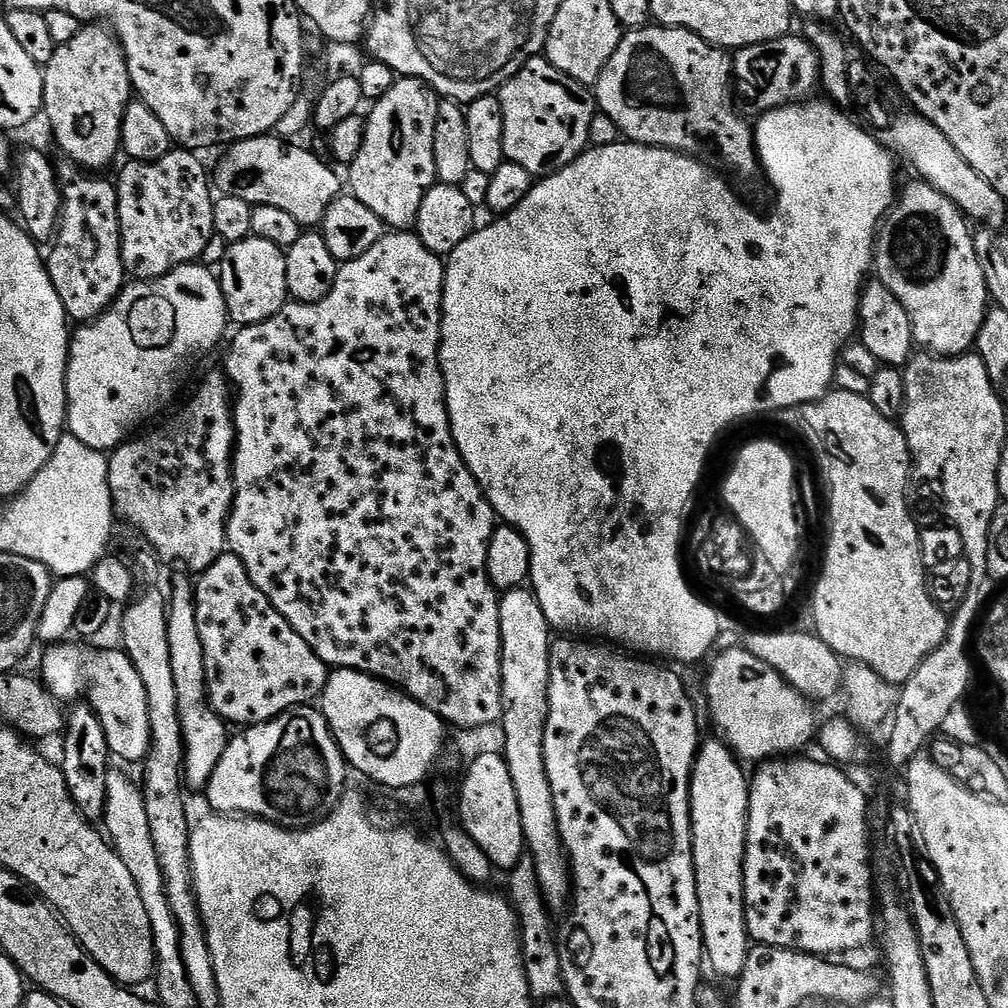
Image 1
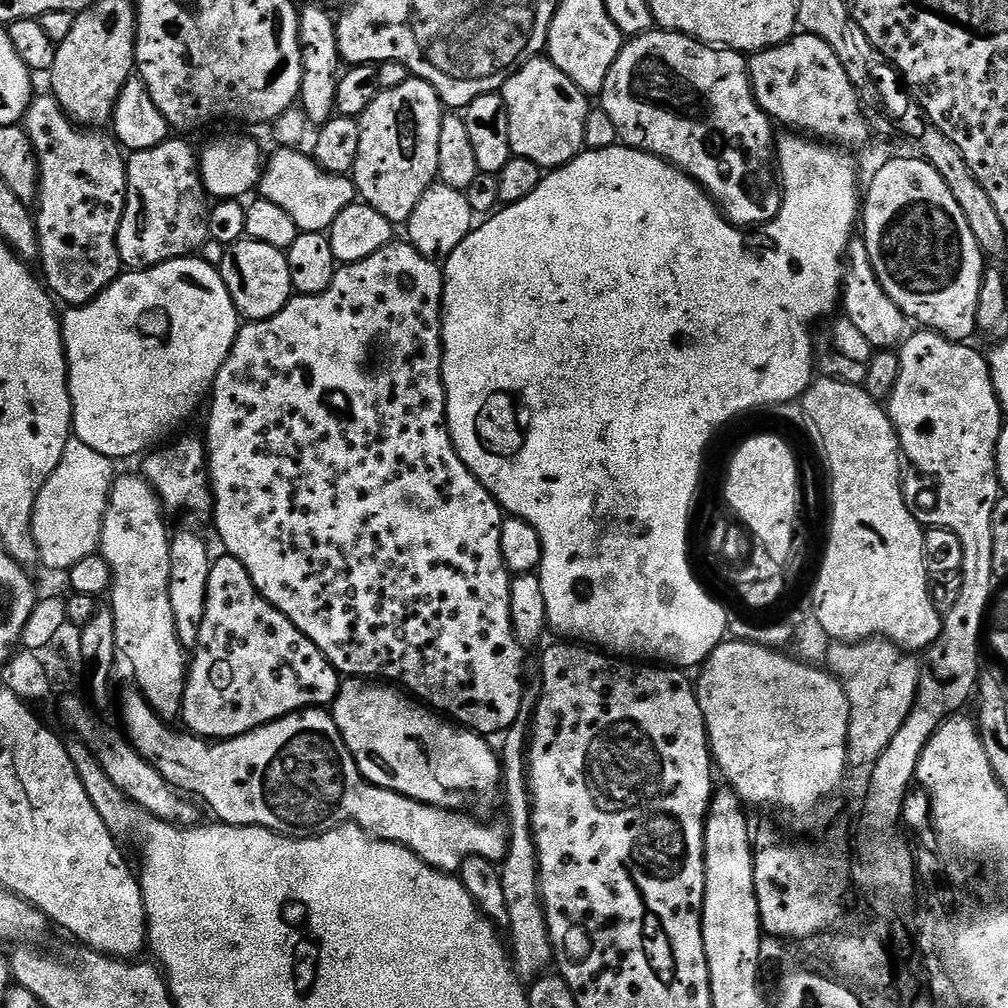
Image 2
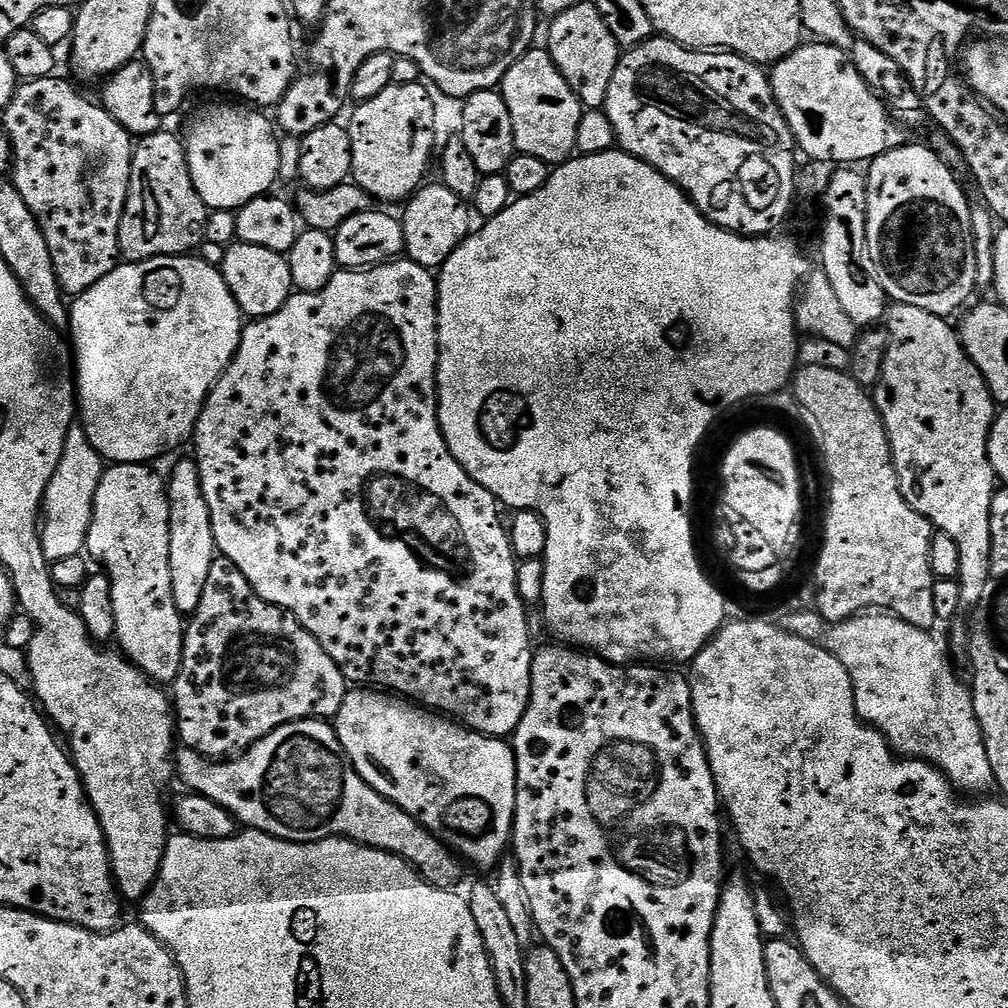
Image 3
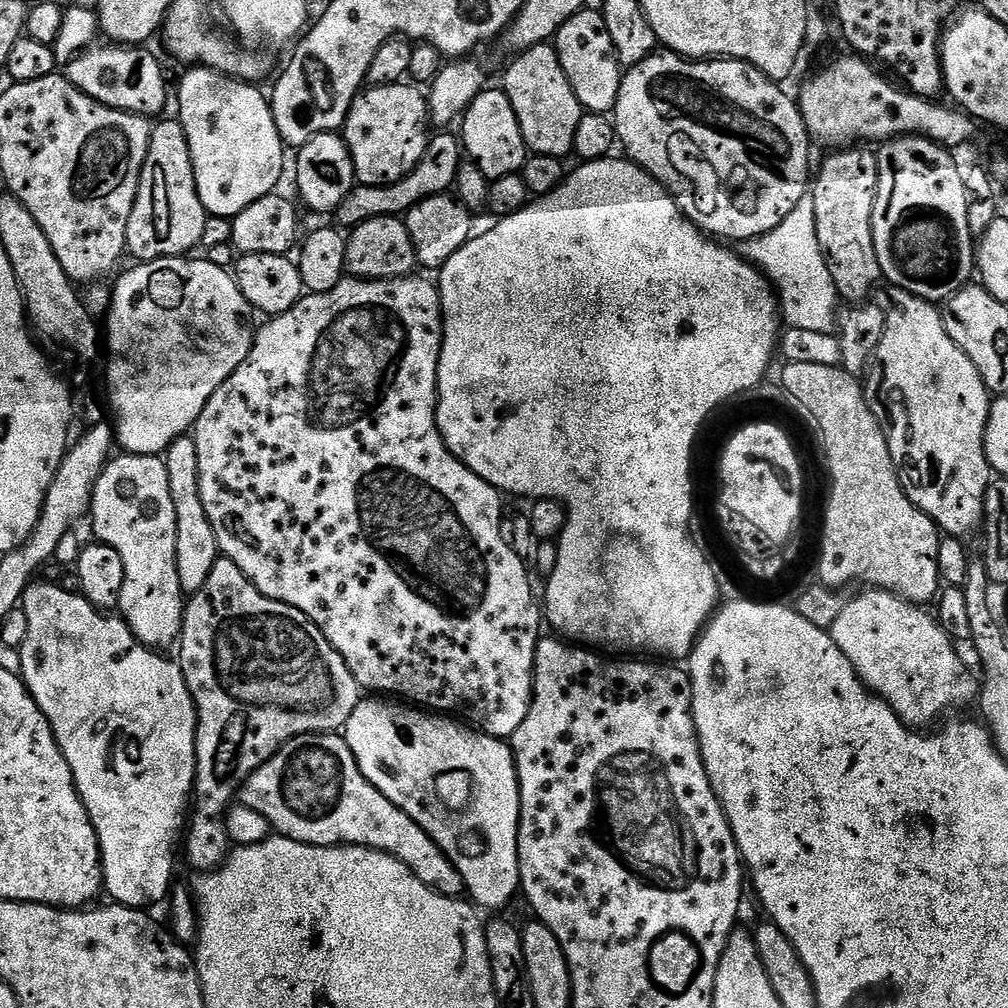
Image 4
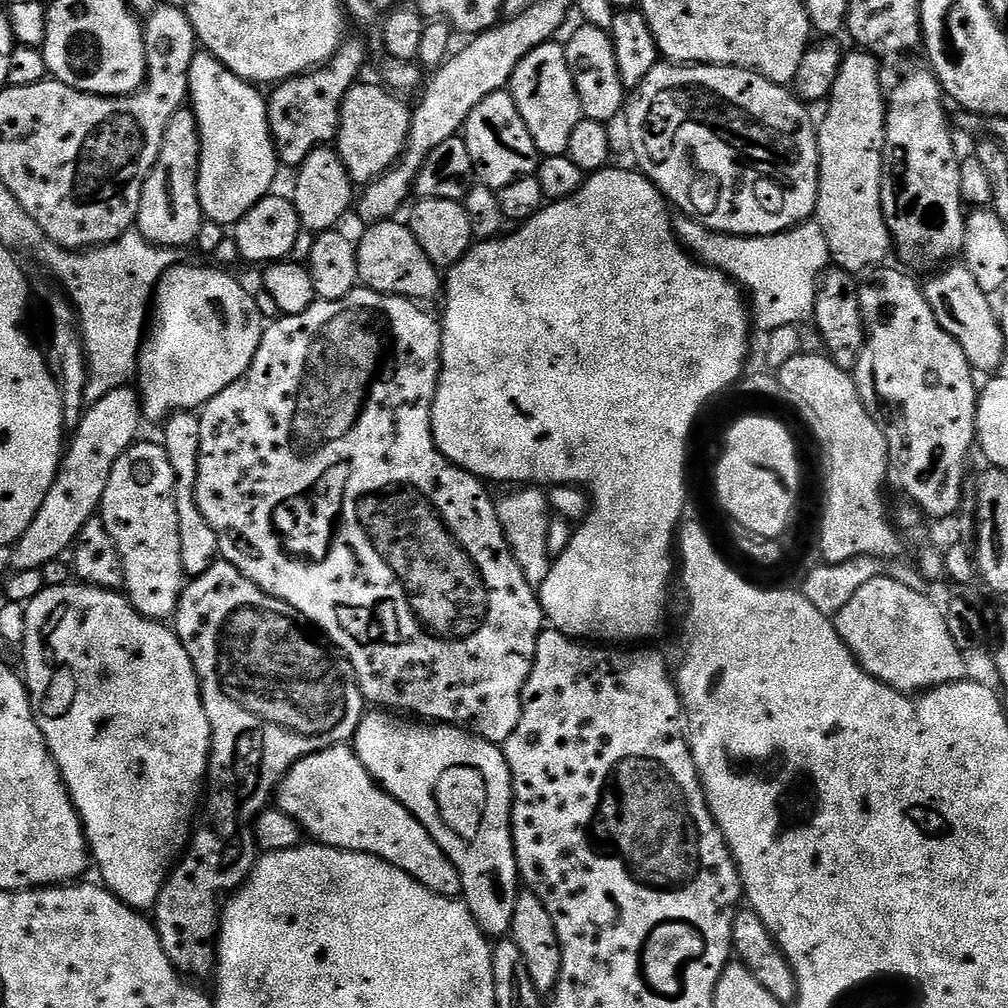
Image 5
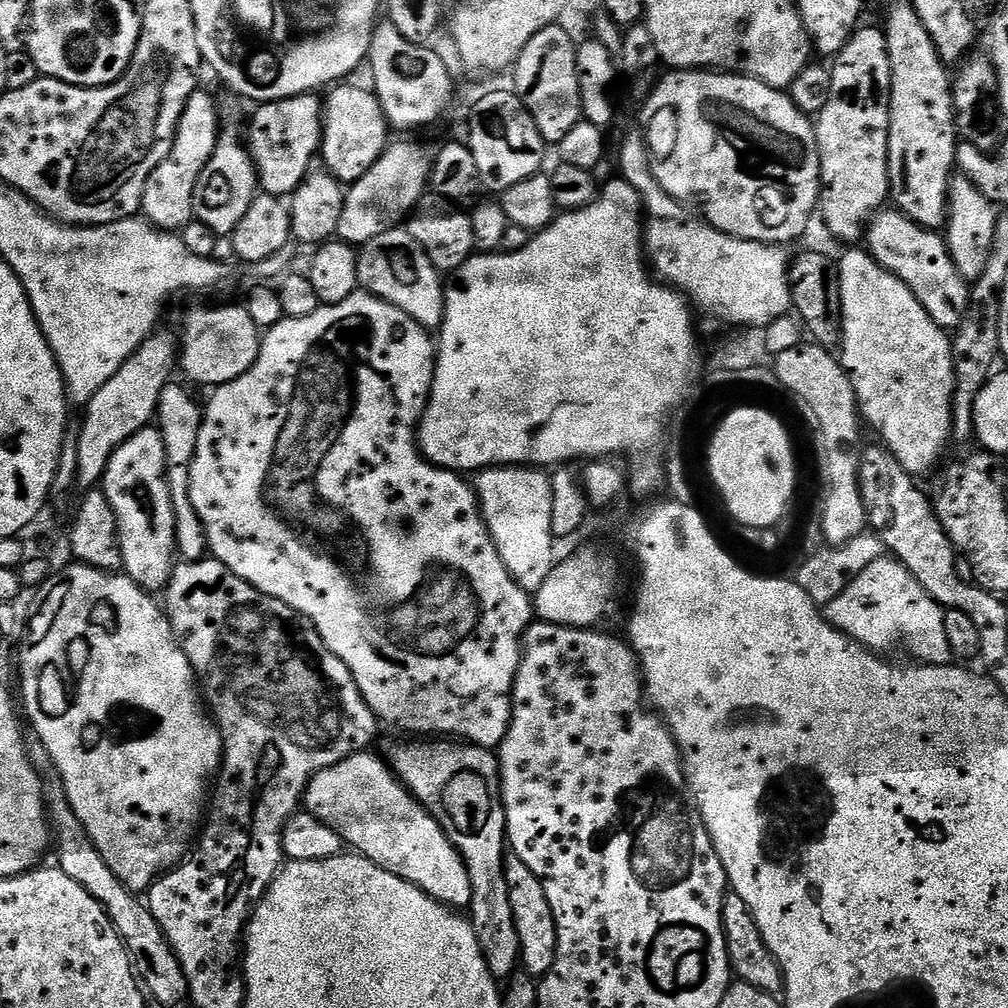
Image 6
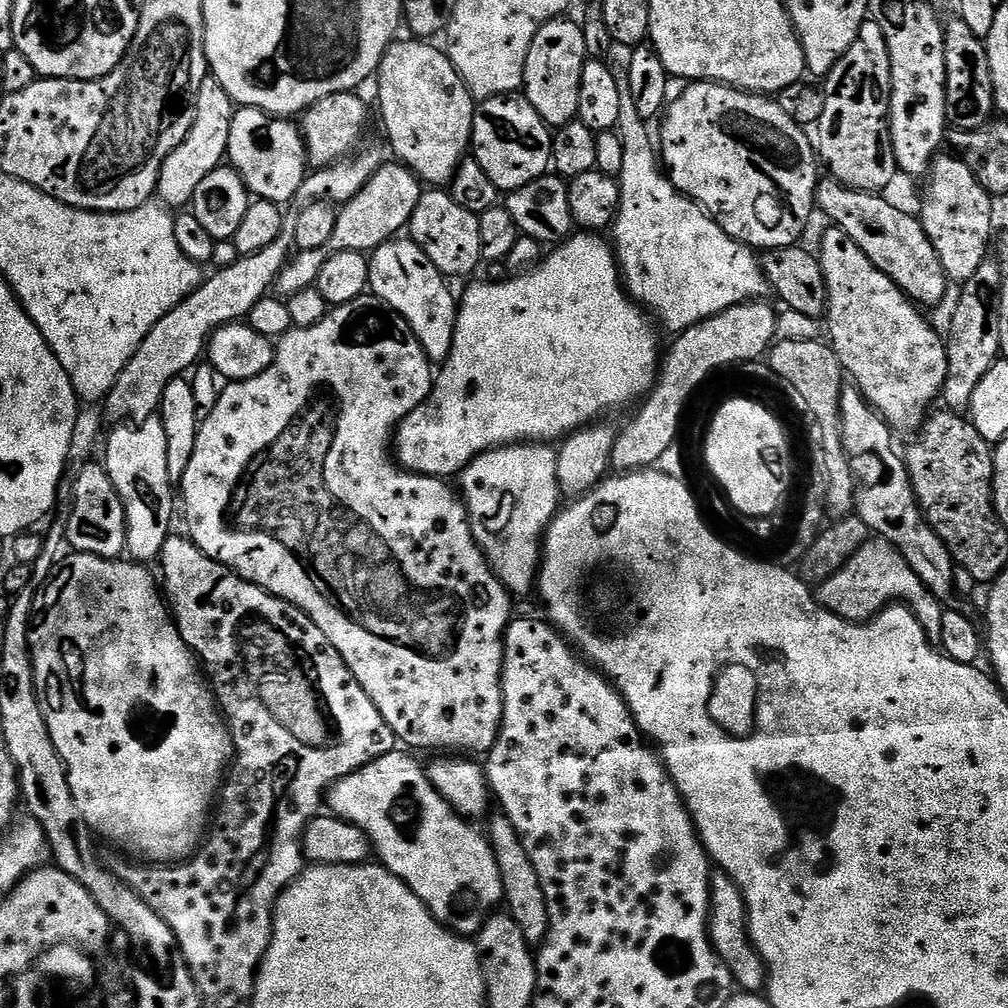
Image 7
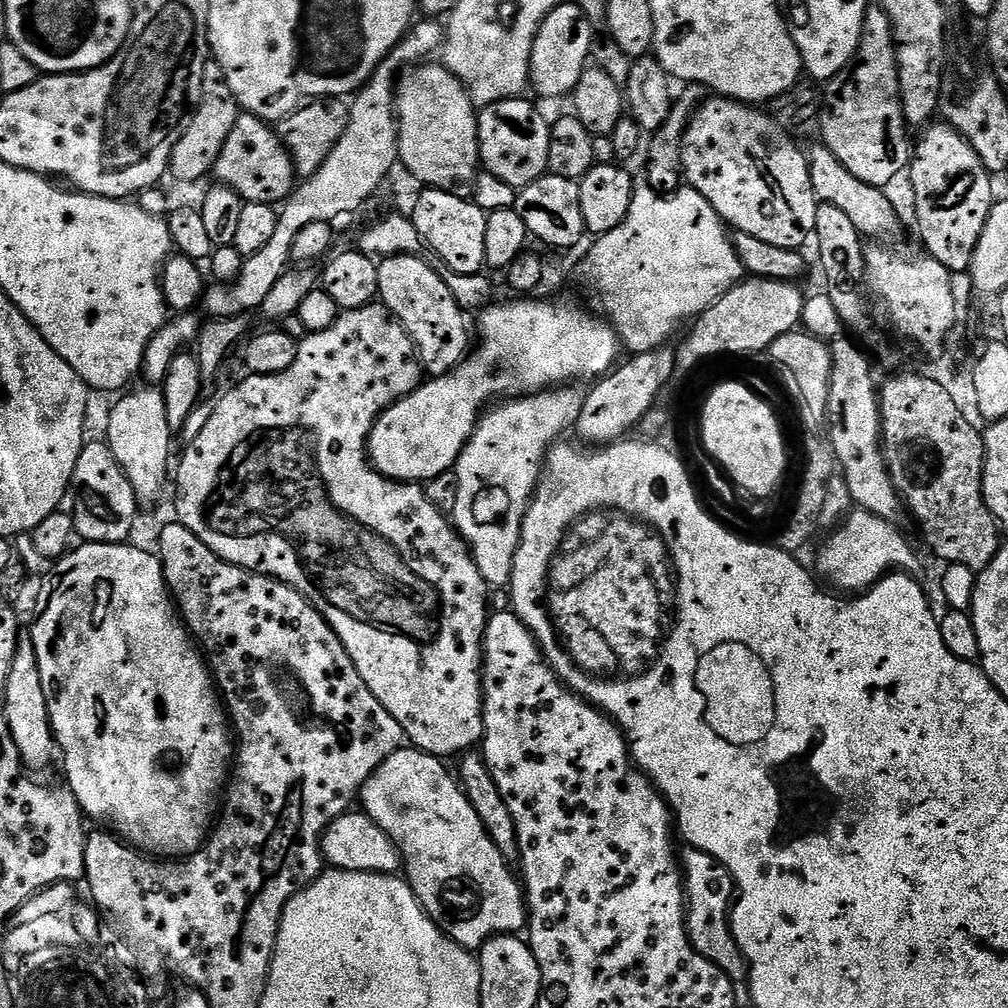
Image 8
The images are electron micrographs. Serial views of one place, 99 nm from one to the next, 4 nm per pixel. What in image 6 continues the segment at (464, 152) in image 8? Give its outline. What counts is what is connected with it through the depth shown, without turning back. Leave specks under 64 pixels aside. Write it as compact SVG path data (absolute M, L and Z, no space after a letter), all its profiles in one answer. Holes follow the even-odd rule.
M384 18L377 23L372 35L372 45L368 51L367 67L372 67L372 84L382 110L386 114L389 125L396 128L428 128L436 124L444 116L448 103L452 100L452 72L448 64L428 44L406 42L402 34L398 34L398 26Z

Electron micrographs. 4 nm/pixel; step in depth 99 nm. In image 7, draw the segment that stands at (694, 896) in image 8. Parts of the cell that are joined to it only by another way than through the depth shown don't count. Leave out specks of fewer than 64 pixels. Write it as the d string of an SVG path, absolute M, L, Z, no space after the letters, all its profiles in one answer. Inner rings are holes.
M723 870L712 874L712 903L708 917L708 937L714 950L720 955L721 962L730 970L733 985L744 994L760 994L768 986L768 968L758 950L752 944L752 935L748 933L748 903L744 900L744 891L735 880Z

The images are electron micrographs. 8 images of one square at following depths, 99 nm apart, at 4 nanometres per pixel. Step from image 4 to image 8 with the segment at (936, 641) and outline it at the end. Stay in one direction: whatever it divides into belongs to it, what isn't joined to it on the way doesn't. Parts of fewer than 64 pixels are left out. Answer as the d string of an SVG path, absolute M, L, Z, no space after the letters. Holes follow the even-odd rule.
M856 510L853 513L853 516L845 522L844 528L838 529L825 542L824 549L816 560L815 571L818 576L820 571L819 579L829 589L837 588L832 590L840 594L863 594L876 585L876 581L881 580L883 576L894 572L916 574L920 568L920 560L916 557L911 542L900 533L903 531L897 525L863 510Z

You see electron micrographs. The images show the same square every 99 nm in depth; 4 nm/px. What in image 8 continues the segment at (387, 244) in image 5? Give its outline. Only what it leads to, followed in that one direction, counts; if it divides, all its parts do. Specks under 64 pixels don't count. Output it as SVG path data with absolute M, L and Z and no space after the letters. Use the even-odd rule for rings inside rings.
M395 256L389 260L380 260L378 286L380 287L379 299L384 307L391 310L393 316L398 317L400 325L408 331L410 338L416 343L416 351L423 371L429 377L446 375L469 355L468 328L464 325L466 313L458 306L458 302L454 302L454 294L450 294L446 282L442 282L442 278L430 267L427 259L420 256Z

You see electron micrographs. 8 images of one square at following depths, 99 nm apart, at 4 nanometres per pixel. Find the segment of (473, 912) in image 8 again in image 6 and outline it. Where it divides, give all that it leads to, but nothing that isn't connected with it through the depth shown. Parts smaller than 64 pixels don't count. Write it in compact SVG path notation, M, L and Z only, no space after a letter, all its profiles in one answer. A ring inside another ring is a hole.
M368 750L355 752L342 762L316 772L304 791L303 807L310 814L314 814L314 818L326 822L330 830L334 830L344 839L345 845L352 847L353 844L356 847L353 849L359 855L382 866L382 870L418 886L430 898L448 905L453 910L467 909L472 902L472 887L470 874L466 870L460 851L452 845L439 822L412 797L411 792L391 767L370 753Z

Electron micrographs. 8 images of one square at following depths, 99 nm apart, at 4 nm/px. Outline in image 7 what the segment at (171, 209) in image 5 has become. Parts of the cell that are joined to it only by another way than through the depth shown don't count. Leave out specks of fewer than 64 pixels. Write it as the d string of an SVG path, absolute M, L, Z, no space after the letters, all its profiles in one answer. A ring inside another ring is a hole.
M209 74L198 90L194 126L190 126L186 138L168 155L166 162L162 162L158 196L169 209L180 210L191 205L198 184L211 171L225 163L233 111L234 105L230 94L222 90L222 82L218 82L215 76Z

